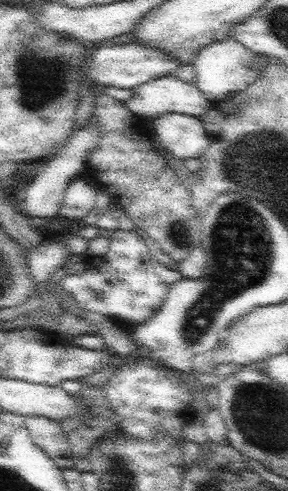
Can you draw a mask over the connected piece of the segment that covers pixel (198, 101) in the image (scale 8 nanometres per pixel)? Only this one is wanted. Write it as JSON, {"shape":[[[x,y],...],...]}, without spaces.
{"shape":[[[173,72],[138,86],[125,106],[143,120],[154,120],[169,112],[202,119],[210,104],[213,102],[194,83],[180,80]]]}

